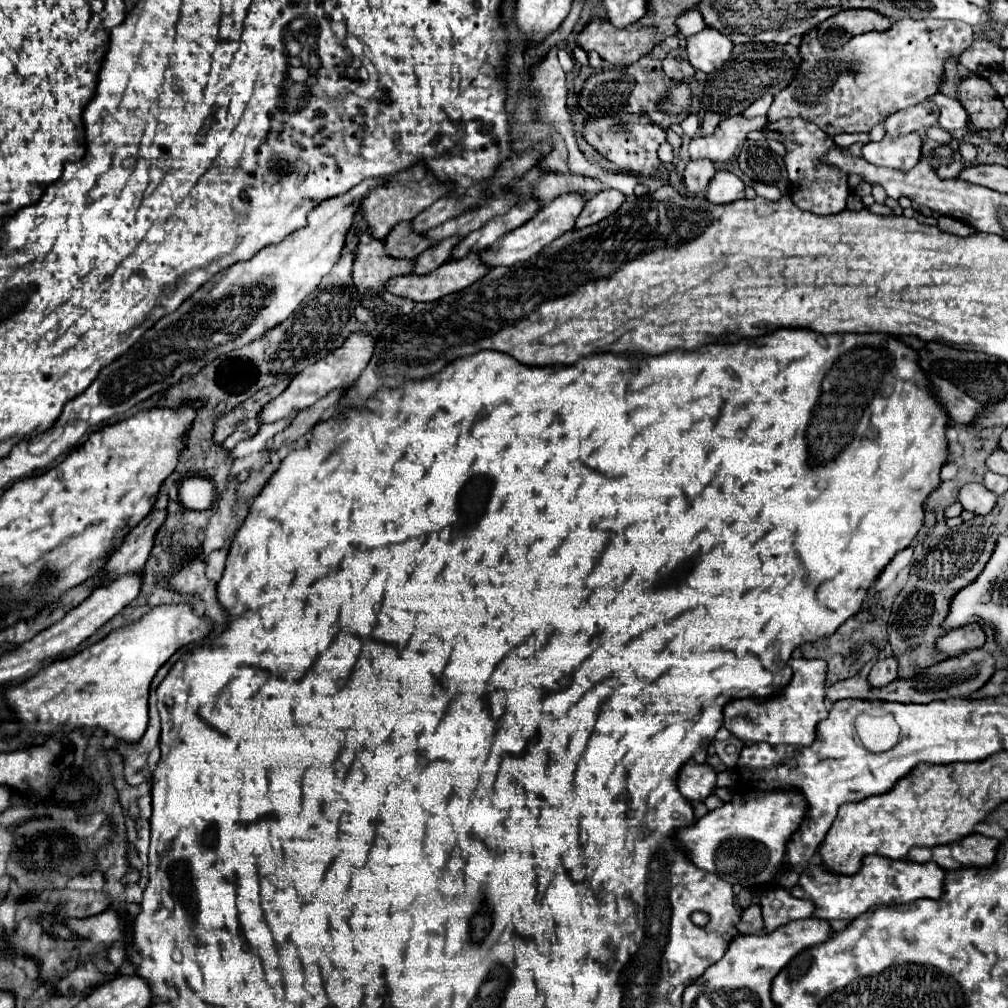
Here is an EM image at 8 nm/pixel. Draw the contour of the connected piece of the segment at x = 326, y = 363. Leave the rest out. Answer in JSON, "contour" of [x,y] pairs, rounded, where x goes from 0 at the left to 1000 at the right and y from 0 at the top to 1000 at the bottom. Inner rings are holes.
{"contour":[[[356,328],[356,330],[346,332],[344,338],[334,348],[328,348],[324,354],[303,364],[277,394],[267,398],[259,408],[259,420],[271,420],[275,416],[287,414],[291,410],[291,406],[299,408],[299,406],[311,402],[313,398],[316,398],[318,394],[322,394],[326,388],[330,388],[334,384],[348,382],[350,378],[354,378],[354,374],[358,372],[358,368],[362,366],[362,362],[370,354],[370,348],[372,348],[372,336],[366,330]]]}

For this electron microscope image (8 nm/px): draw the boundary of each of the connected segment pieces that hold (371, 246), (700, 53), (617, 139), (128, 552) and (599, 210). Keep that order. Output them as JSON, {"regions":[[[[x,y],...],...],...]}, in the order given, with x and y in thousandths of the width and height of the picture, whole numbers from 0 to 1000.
{"regions":[[[[362,231],[354,245],[350,263],[350,281],[356,285],[376,285],[392,273],[408,269],[412,259],[392,257],[382,251],[382,239]]],[[[699,27],[697,31],[686,35],[682,39],[682,61],[688,68],[705,72],[723,59],[727,43],[721,35],[709,31],[707,27]]],[[[612,114],[612,116],[586,116],[580,122],[580,138],[598,156],[608,160],[620,170],[648,174],[652,166],[652,148],[660,142],[660,130],[650,124],[642,114]]],[[[164,505],[150,507],[144,515],[138,517],[138,521],[132,527],[128,527],[122,541],[110,551],[108,559],[104,561],[104,564],[108,566],[108,574],[104,574],[104,578],[108,578],[110,574],[116,574],[118,570],[140,566],[144,563],[144,557],[154,539],[154,531],[162,523],[164,513],[166,513]]],[[[598,188],[596,191],[592,191],[590,195],[586,195],[580,203],[580,207],[576,209],[572,223],[570,225],[584,225],[596,217],[600,217],[602,213],[610,211],[616,201],[620,199],[620,193],[612,188]]]]}

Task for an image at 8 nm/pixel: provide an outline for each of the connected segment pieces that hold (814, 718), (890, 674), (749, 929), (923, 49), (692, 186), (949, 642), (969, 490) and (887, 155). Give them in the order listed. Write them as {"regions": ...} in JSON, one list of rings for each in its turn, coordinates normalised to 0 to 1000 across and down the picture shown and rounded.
{"regions":[[[[785,654],[783,660],[789,664],[785,678],[769,691],[759,695],[733,693],[723,695],[717,703],[719,723],[725,723],[729,731],[739,737],[763,737],[763,739],[805,739],[809,735],[811,717],[820,711],[818,693],[818,666],[816,654]]],[[[886,650],[872,654],[862,668],[864,682],[876,682],[884,678],[886,674],[890,674],[890,654],[886,654]]],[[[745,896],[735,904],[735,914],[731,916],[731,922],[733,926],[757,926],[757,910],[751,896]]],[[[892,19],[888,21],[880,31],[876,33],[856,33],[856,35],[850,35],[846,37],[842,43],[838,43],[834,49],[818,49],[814,47],[814,43],[809,39],[809,29],[801,31],[795,39],[795,45],[793,45],[793,55],[795,55],[795,64],[793,64],[793,72],[791,76],[783,82],[783,86],[779,86],[767,100],[767,104],[763,106],[763,112],[761,112],[761,118],[763,120],[771,120],[771,118],[777,118],[777,116],[791,116],[795,114],[797,118],[803,118],[807,122],[811,122],[820,134],[832,134],[832,132],[852,132],[852,130],[864,130],[874,118],[876,114],[880,112],[890,112],[898,106],[904,106],[904,104],[910,104],[926,94],[930,94],[934,90],[934,80],[938,78],[938,61],[943,59],[943,57],[951,57],[965,41],[965,27],[961,27],[959,23],[953,23],[953,21],[932,21],[932,19],[914,19],[914,21],[908,21],[908,19]]],[[[703,158],[684,160],[680,166],[680,184],[684,189],[697,189],[703,184],[703,178],[709,174],[709,164]]],[[[963,618],[953,624],[945,624],[930,636],[930,644],[936,646],[939,652],[953,650],[957,646],[963,646],[975,640],[977,640],[977,626],[971,618]]],[[[961,479],[951,487],[951,499],[969,511],[981,511],[989,499],[989,491],[971,479]]],[[[912,132],[894,136],[876,136],[872,142],[860,142],[856,146],[856,158],[882,168],[902,170],[914,156],[916,138]]]]}

